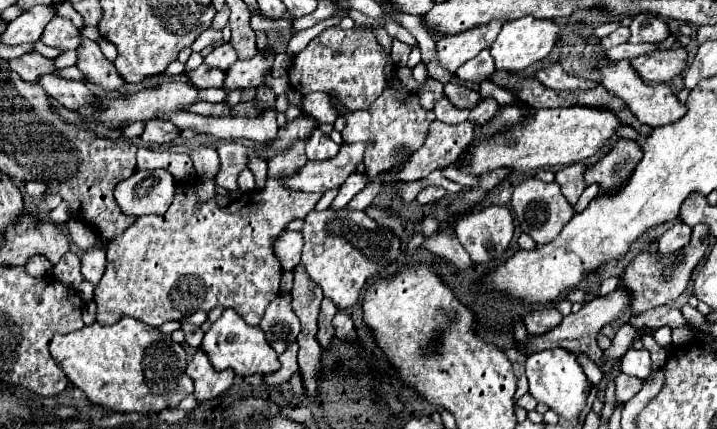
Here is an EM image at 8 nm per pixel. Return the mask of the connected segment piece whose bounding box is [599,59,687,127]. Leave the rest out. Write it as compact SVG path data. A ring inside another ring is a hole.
M627 59L619 61L613 67L599 67L599 69L601 69L601 75L603 75L603 85L613 95L621 97L641 123L651 125L651 127L659 127L659 125L675 123L687 113L687 105L677 99L677 95L671 91L669 85L647 85L647 83L643 83L641 77L631 69Z

